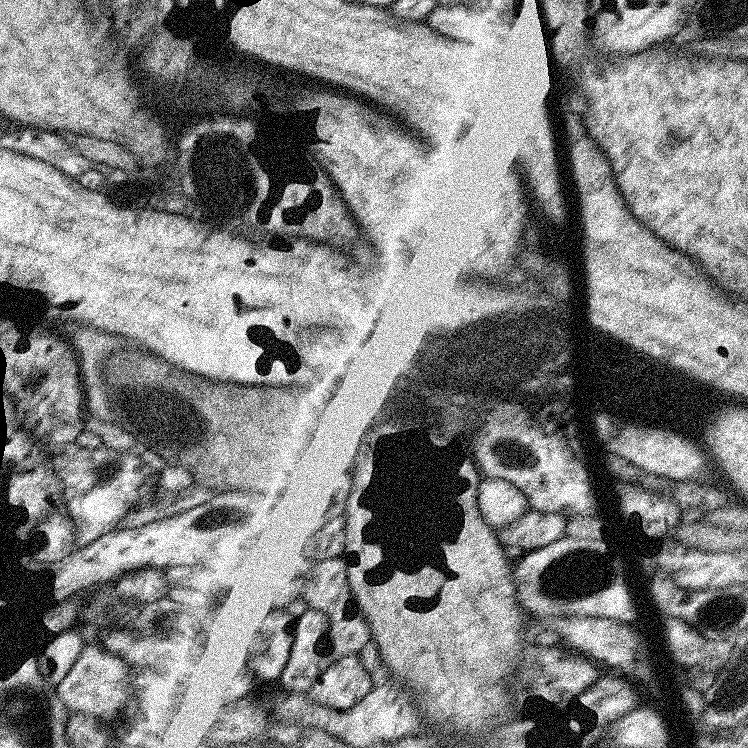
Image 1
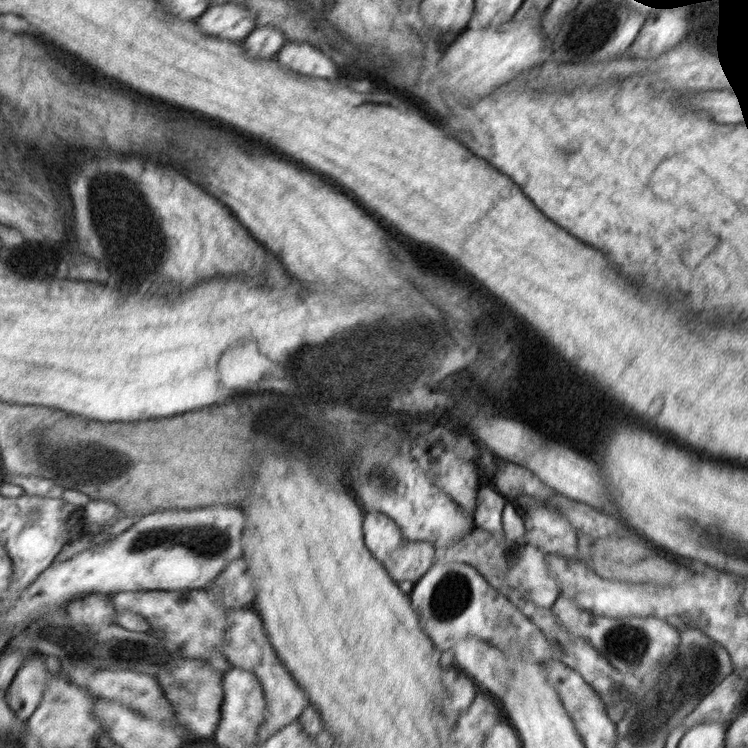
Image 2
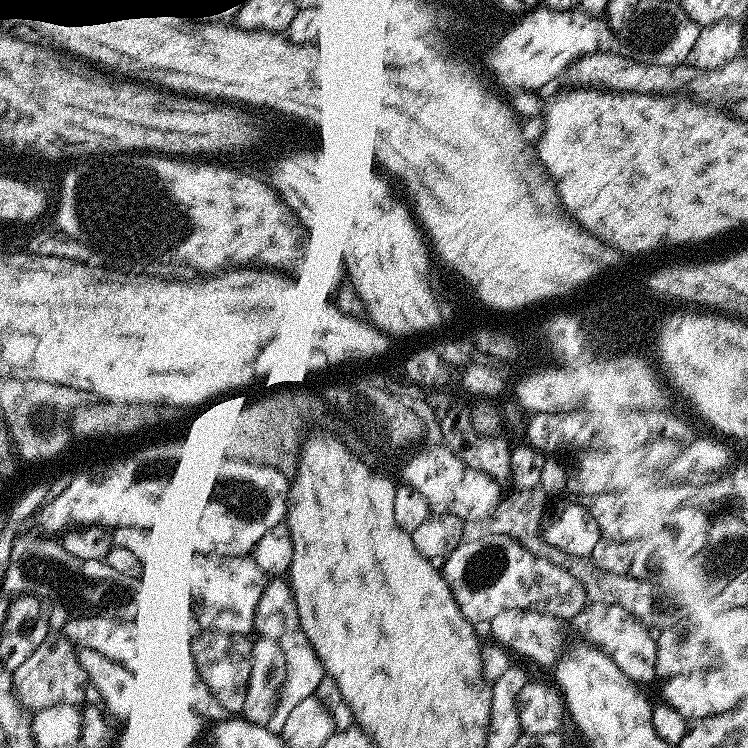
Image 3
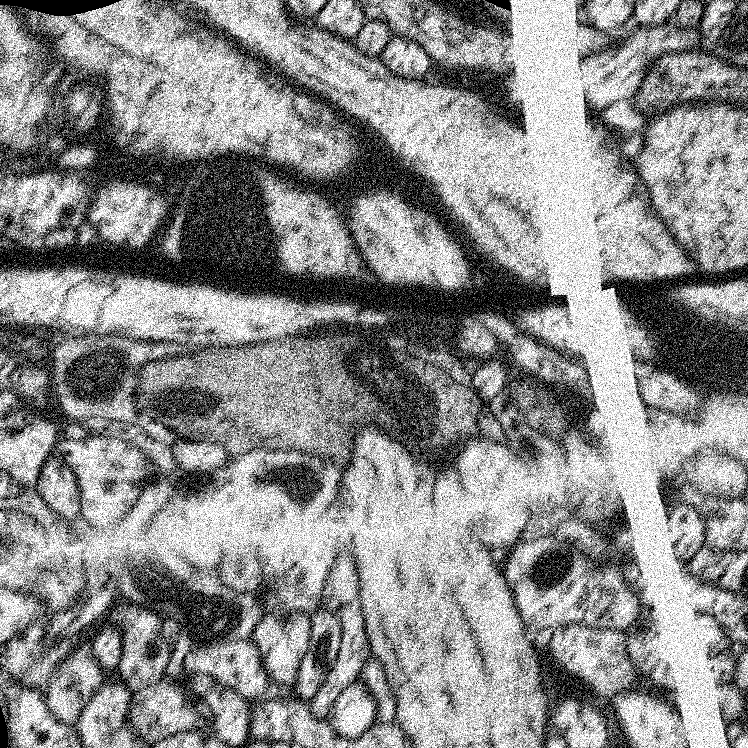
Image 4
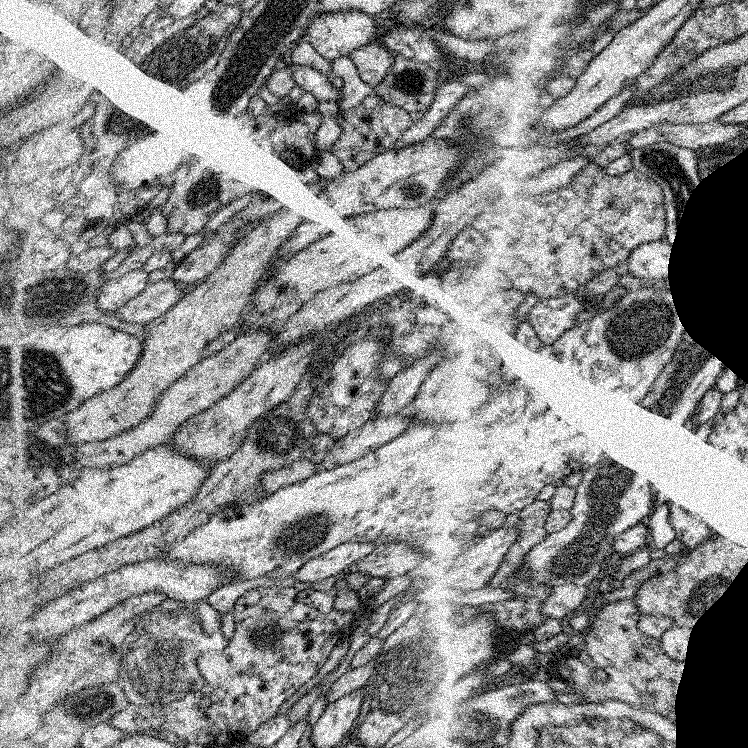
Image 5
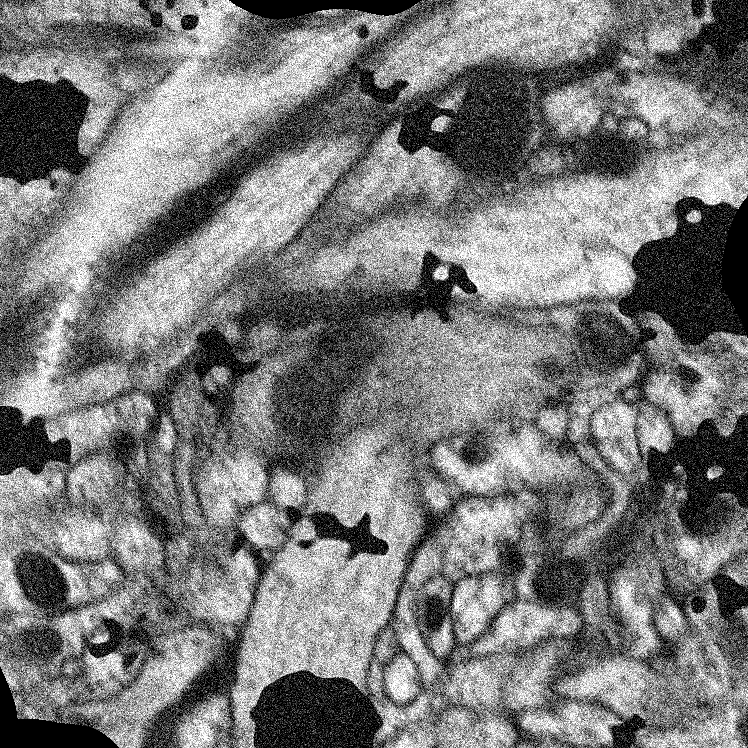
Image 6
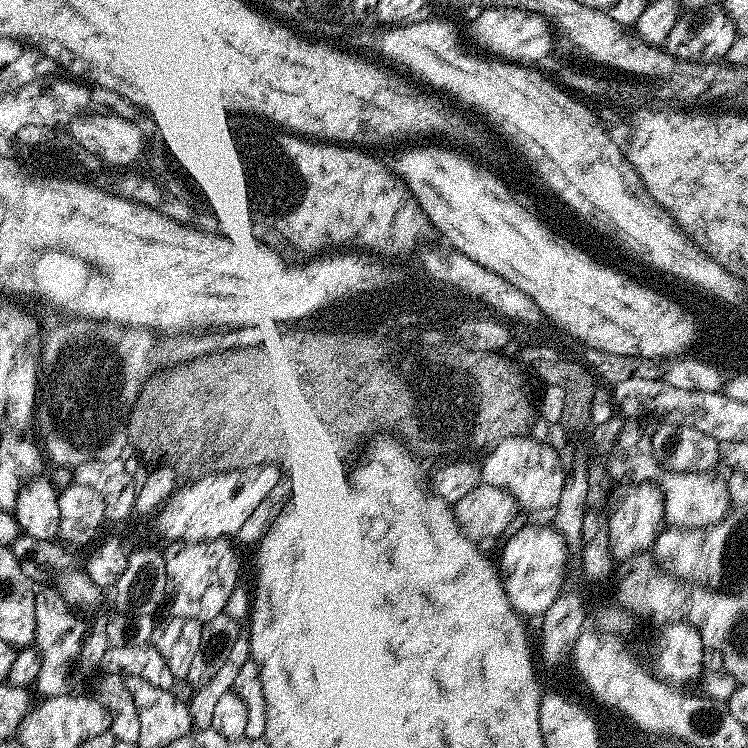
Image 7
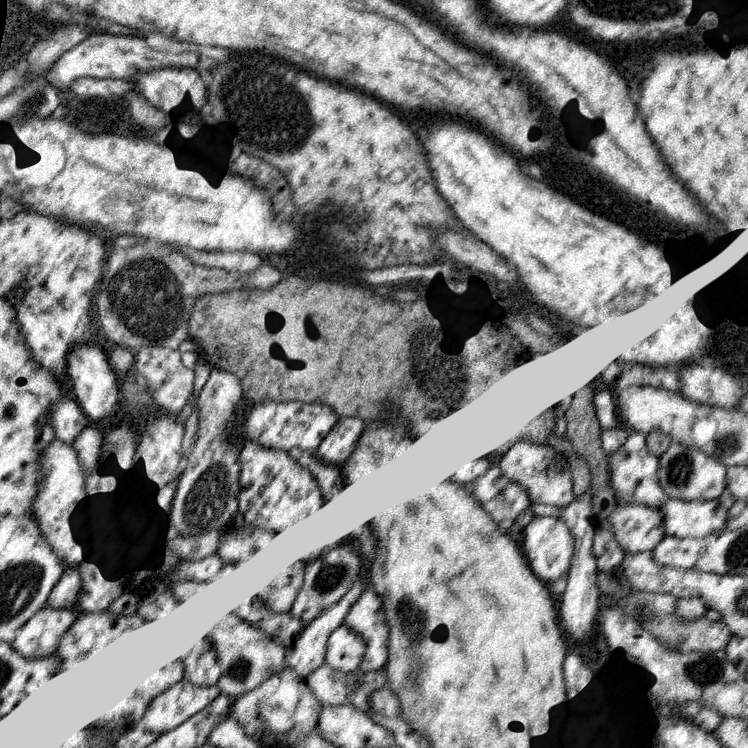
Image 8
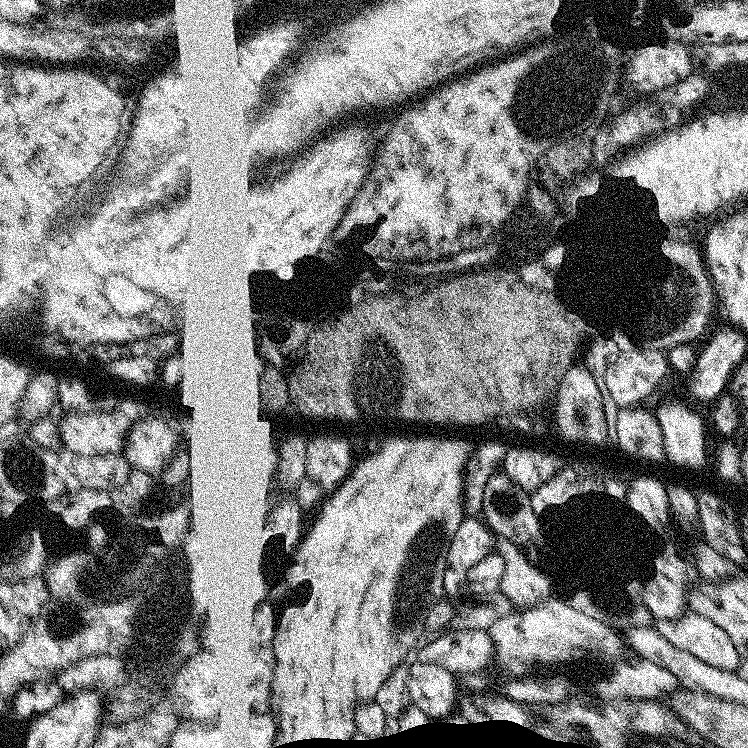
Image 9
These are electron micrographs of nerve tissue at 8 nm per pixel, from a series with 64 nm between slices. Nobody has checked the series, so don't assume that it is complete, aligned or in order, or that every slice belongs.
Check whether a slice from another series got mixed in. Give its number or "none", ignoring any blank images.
5

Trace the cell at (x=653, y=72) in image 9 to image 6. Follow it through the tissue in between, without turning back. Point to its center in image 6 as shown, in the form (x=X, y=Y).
(x=569, y=110)

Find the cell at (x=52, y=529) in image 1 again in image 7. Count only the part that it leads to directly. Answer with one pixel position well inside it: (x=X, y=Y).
(x=38, y=514)

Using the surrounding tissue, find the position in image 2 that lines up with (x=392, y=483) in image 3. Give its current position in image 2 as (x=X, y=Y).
(x=360, y=509)

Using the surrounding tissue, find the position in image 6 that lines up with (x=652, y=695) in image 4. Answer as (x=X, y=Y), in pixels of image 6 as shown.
(x=120, y=707)

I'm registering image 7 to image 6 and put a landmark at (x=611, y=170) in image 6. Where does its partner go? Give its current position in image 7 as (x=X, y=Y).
(x=56, y=172)

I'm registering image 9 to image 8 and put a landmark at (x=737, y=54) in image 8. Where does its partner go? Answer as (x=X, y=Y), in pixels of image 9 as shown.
(x=25, y=65)

